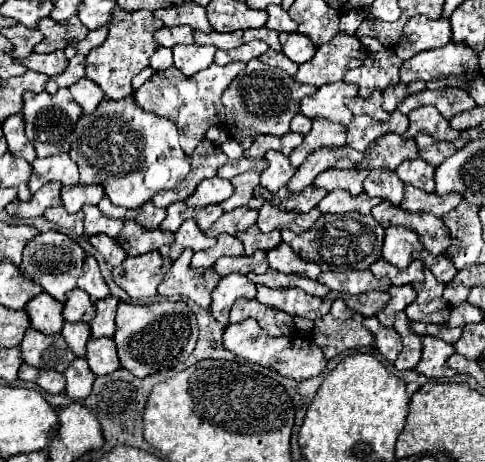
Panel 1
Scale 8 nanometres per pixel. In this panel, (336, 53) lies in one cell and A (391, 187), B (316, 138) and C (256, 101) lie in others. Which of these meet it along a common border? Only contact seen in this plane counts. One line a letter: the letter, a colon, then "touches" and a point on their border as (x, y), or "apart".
A: apart
B: apart
C: touches (304, 83)

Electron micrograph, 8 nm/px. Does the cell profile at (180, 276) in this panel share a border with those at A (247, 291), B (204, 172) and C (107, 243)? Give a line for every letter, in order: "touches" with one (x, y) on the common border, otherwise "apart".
A: touches (213, 291)
B: apart
C: apart

